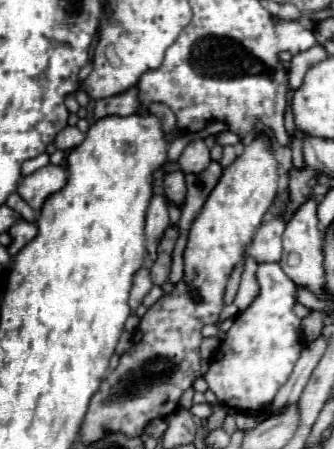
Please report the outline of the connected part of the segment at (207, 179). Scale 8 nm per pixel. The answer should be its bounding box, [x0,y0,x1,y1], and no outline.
[178,162,222,246]

